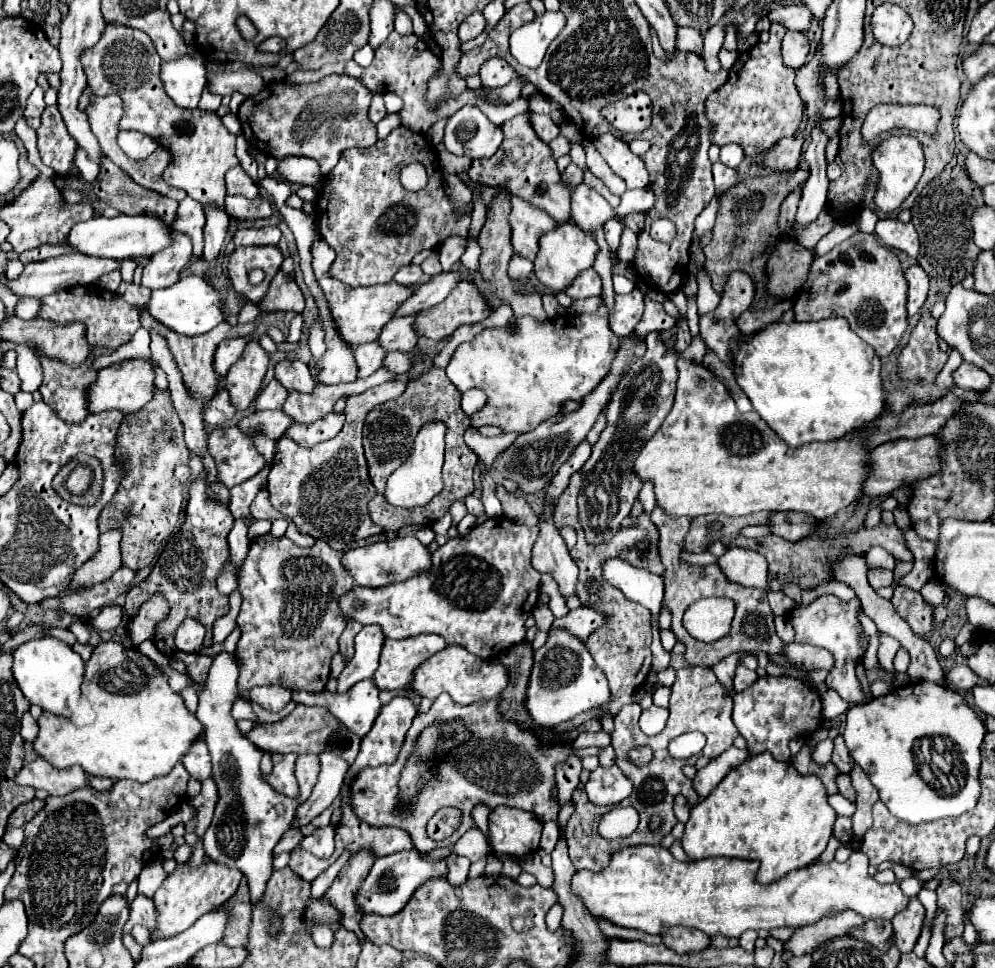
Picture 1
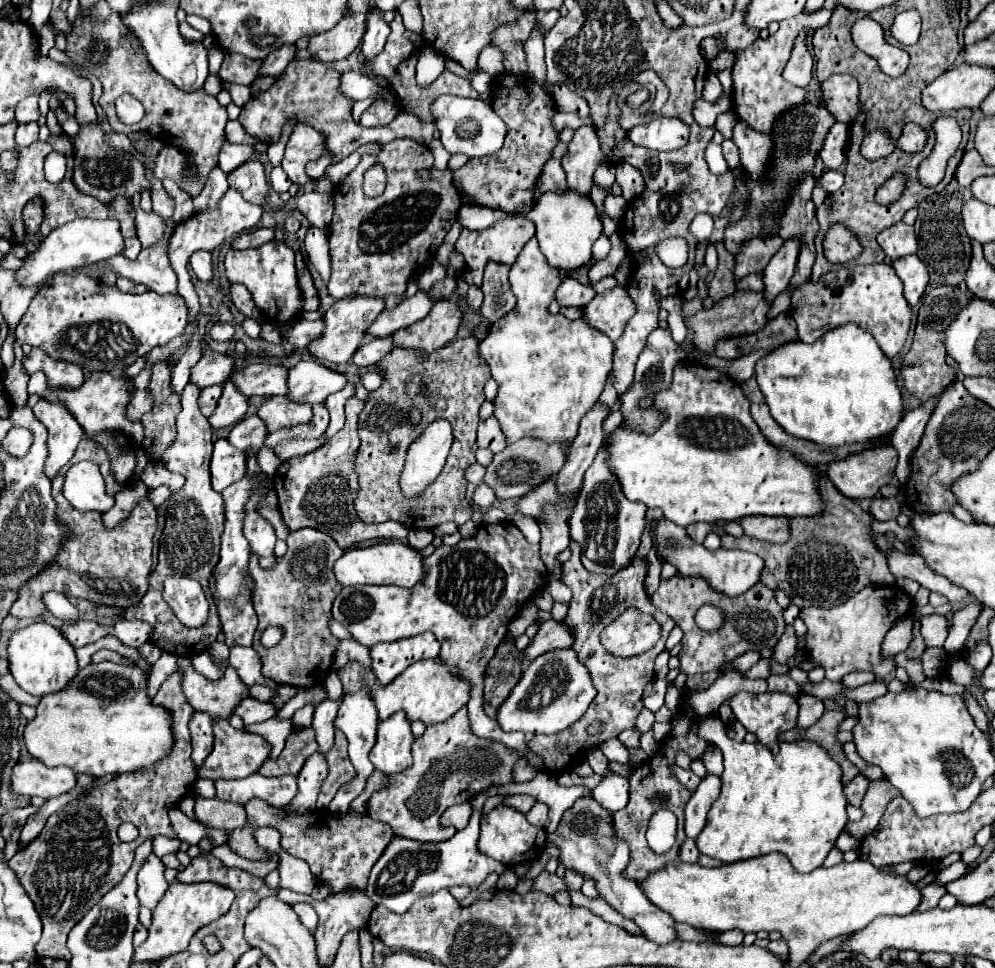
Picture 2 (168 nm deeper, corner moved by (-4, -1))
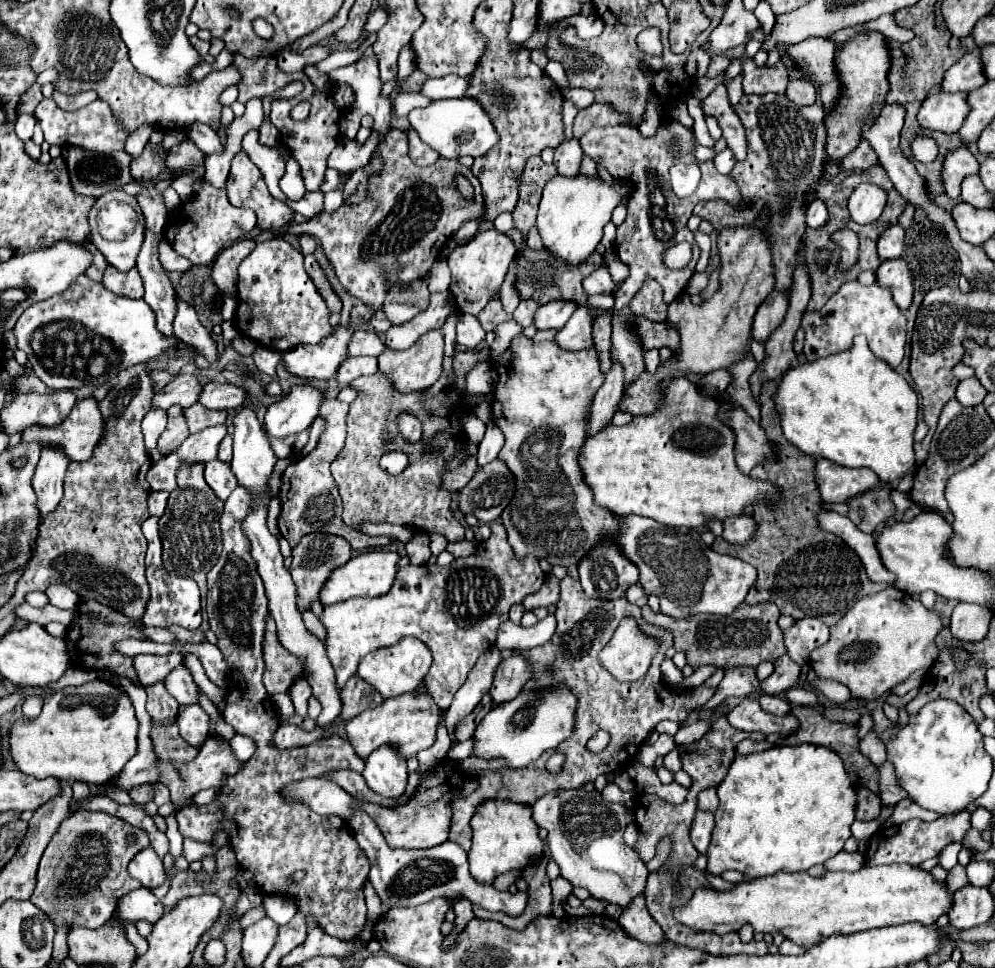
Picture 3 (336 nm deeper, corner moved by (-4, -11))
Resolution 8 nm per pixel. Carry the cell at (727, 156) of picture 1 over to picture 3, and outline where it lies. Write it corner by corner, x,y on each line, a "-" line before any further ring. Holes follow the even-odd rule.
723,149
721,153
717,153
717,157
715,157
715,167
717,167
719,173
729,175
731,169
733,169
733,165
735,165
735,155
733,155
729,149

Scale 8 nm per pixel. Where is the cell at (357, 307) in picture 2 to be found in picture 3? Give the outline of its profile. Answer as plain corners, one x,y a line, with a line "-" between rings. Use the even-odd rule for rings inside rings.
337,325
321,343
301,345
283,353
283,363
289,373
307,379
331,379
339,365
347,359
347,345
353,337
351,327

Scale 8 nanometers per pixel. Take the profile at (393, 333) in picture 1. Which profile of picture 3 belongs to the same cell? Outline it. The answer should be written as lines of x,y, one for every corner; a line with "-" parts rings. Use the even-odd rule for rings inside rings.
347,357
339,371
337,371
337,381
341,385
349,385
353,379
361,375
373,375
377,373
377,359
375,357

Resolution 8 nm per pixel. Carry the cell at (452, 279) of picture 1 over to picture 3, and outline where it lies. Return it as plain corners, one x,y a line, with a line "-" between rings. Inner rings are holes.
359,329
355,331
351,343
349,343
349,357
353,355
373,355
379,357
385,351
385,343
383,339
375,333
375,331
367,331
367,329

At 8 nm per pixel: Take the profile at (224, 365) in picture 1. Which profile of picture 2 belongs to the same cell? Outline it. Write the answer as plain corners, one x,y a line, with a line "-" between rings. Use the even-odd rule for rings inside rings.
207,353
199,359
195,367
191,367
189,383
197,385
199,389
205,389
209,385
221,385
225,383
225,377
233,371
233,359
221,353

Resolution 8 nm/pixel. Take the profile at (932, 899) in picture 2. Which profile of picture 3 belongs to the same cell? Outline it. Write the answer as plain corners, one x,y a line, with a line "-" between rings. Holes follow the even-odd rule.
955,865
947,879
945,879
945,885
949,887
949,891
957,891
959,887
965,887
967,885
967,875
965,875
965,867
963,865

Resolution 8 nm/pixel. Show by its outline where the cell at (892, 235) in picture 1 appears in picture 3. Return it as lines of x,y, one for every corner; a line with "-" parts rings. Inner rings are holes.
897,223
897,225
891,225
887,231
883,231
881,237
879,237
879,243
877,243
877,251
879,251
879,257
883,261
885,259
903,257
903,251
905,251
905,229

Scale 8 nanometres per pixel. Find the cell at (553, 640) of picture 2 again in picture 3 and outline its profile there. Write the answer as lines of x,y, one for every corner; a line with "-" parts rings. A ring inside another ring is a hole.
511,655
509,659
503,659
495,671
495,679
491,685
491,699
493,703
511,701
517,697
521,687
533,677
533,663
525,659
523,655

